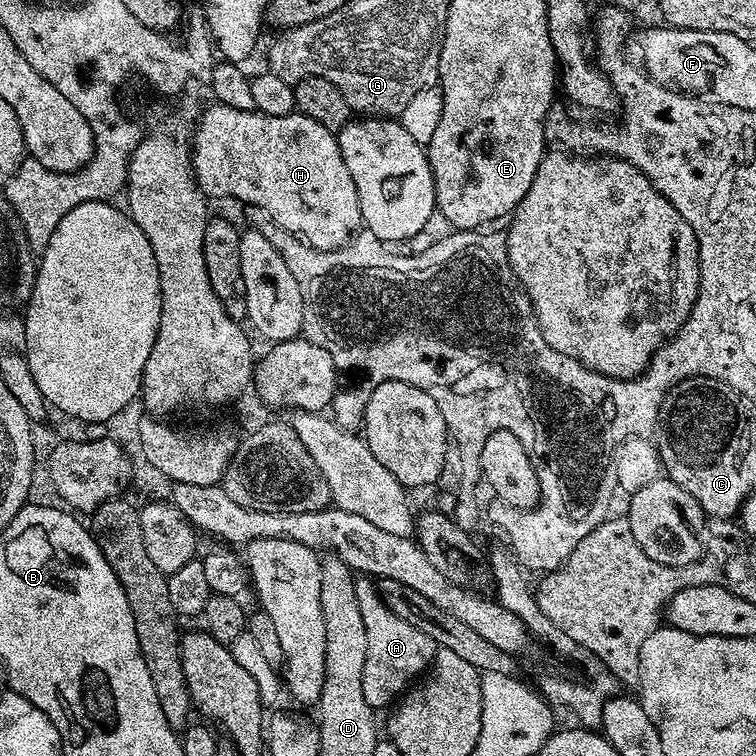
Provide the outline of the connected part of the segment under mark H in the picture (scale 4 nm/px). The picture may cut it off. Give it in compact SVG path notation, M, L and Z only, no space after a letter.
M217 102L212 106L201 114L200 129L197 132L195 129L190 140L192 173L205 197L236 196L240 188L260 188L258 207L319 252L338 250L361 231L358 190L354 178L350 178L350 170L346 170L342 150L336 141L337 133L326 130L322 122L314 122L314 118L306 118L298 111L271 117L257 110L236 110Z

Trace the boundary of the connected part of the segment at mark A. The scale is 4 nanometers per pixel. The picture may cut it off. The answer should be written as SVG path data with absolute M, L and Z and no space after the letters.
M357 579L356 593L358 606L362 606L362 622L366 622L366 667L362 670L362 694L366 694L366 702L372 709L387 709L417 679L415 676L420 671L423 673L436 659L437 645L424 632L388 608L371 579Z

